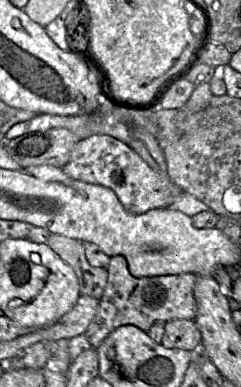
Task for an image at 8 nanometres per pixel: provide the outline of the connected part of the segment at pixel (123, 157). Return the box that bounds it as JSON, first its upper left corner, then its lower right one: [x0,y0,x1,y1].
[62,135,182,215]

